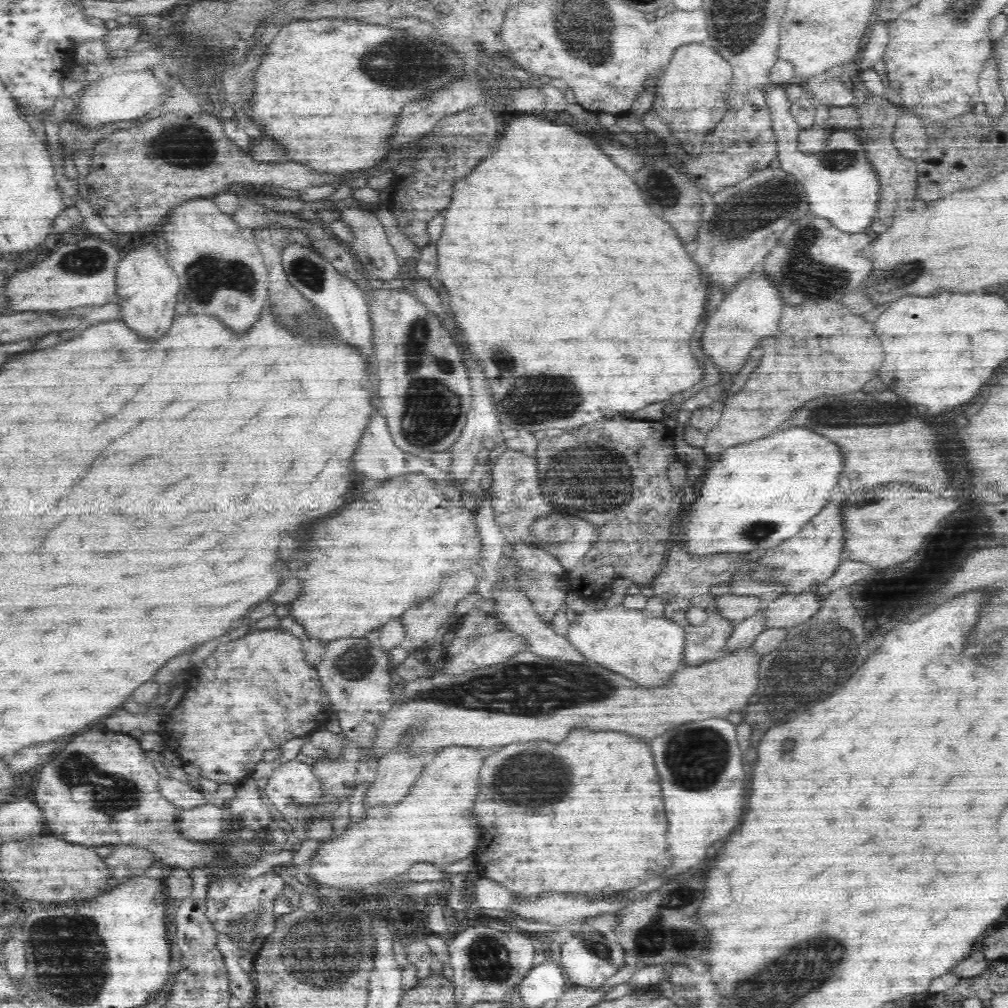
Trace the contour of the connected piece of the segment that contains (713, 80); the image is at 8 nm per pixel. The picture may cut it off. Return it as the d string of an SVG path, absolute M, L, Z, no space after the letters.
M692 42L686 46L682 44L674 50L674 58L668 62L660 80L656 82L654 110L670 126L674 138L678 138L687 156L695 155L702 150L706 134L712 130L716 120L720 120L722 112L728 108L728 104L722 102L722 90L730 80L730 74L732 74L730 66L726 64L724 58L720 58L720 54L716 54L716 50L700 42Z

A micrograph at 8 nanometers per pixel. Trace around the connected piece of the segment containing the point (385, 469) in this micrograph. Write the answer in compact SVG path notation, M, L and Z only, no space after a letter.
M372 396L370 400L372 400L372 412L370 412L366 428L364 428L360 440L358 440L358 446L354 450L354 458L352 458L354 468L358 472L366 474L366 477L373 477L383 481L410 474L424 474L430 480L432 478L442 478L444 480L444 471L431 464L430 460L414 456L414 454L410 454L394 444L394 440L390 436L390 430L388 430L388 424L386 424L386 418L382 416L380 408L376 406L378 398Z

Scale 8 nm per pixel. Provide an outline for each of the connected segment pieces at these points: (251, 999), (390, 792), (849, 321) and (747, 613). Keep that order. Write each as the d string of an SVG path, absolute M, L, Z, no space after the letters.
M218 934L216 942L225 962L232 999L242 1001L244 1005L255 1006L257 988L252 973L244 970L241 965L243 951L238 950L230 935Z
M390 754L377 762L378 773L372 786L368 788L362 804L368 812L372 807L385 807L398 804L410 792L420 778L420 772L427 766L431 757Z
M832 301L808 302L792 308L786 306L782 310L778 334L762 340L762 364L752 374L744 390L726 402L716 426L706 432L702 450L709 462L730 446L750 442L778 430L778 426L788 418L790 408L794 410L798 404L820 394L858 390L864 382L876 376L876 370L882 364L880 340L874 334L872 324L868 332L868 324L860 316L850 316L852 314L846 308Z
M724 594L715 596L712 603L714 603L716 613L718 613L720 617L737 623L757 615L763 602L757 596Z

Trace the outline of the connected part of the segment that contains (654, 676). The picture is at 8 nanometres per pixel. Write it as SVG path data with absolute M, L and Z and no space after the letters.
M590 598L584 600L588 607L570 622L566 638L593 664L621 674L640 686L662 684L674 670L685 667L680 663L684 632L677 623L664 616L656 618L645 608L626 608L623 605L607 608L600 598L596 604L590 604Z

